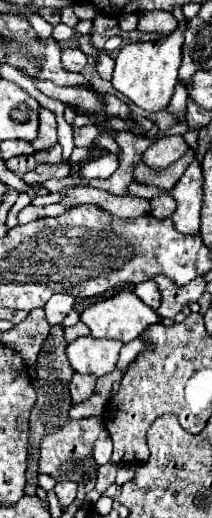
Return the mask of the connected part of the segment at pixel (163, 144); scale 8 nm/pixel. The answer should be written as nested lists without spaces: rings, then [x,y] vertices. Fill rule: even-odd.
[[[181,135],[161,137],[143,153],[143,161],[145,161],[145,165],[149,165],[153,169],[165,169],[171,163],[175,163],[177,159],[181,159],[187,151],[189,151],[189,145]]]

